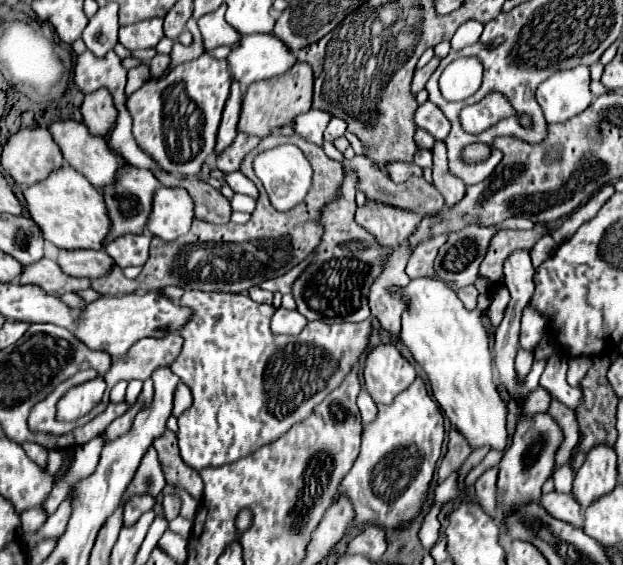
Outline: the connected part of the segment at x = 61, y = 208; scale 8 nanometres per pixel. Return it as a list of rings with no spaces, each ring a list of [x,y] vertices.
[[[58,168],[44,184],[34,184],[24,190],[28,210],[34,222],[42,228],[44,238],[60,250],[102,250],[110,234],[110,216],[102,194],[74,168]]]

